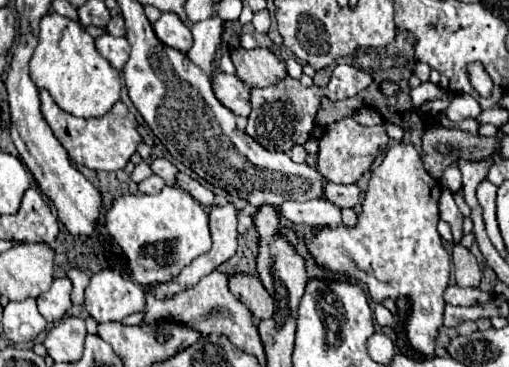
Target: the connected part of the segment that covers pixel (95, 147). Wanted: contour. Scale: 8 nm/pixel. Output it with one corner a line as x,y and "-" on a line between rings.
41,90
39,94
41,94
43,118
47,120
49,128
53,130
53,134
57,136
61,146
67,150
69,158
79,166
87,166
89,170
107,170
107,172
123,170
127,166
129,158
135,154
137,146
143,142
143,138
137,130
139,124
123,102
117,102
111,108
111,112
105,114
103,118
85,120
85,118
77,118
77,116
71,116
67,112
63,112
53,102
53,98
49,96
47,90

